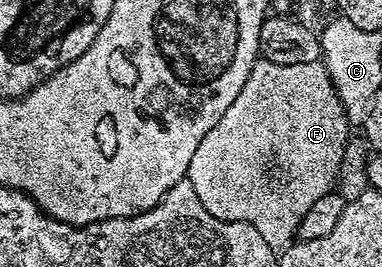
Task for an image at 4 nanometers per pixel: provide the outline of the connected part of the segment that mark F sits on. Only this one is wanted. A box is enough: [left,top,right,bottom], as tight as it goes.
[187,59,351,250]

